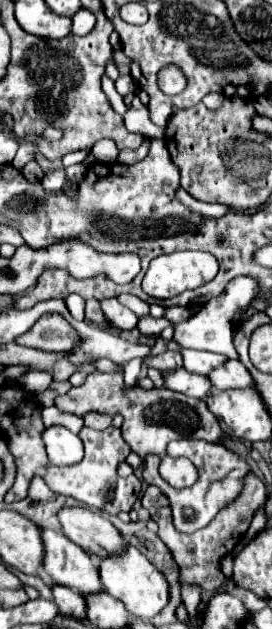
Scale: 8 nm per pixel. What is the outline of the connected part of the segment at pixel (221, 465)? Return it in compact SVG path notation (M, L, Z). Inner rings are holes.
M177 440L177 442L169 444L167 454L169 456L185 456L185 458L189 458L193 462L193 466L197 468L197 472L199 472L199 478L197 478L197 482L193 486L177 490L177 488L169 486L159 476L159 462L161 462L159 456L149 454L143 460L142 477L147 484L159 486L169 496L173 524L179 532L195 532L197 528L203 528L205 524L209 524L209 520L213 520L213 516L221 510L221 504L229 504L229 500L237 498L237 492L241 492L241 478L245 478L247 472L251 470L249 464L243 458L239 458L237 454L229 452L223 446L205 442L205 440ZM185 508L191 508L193 512L197 512L195 520L191 520L191 522L184 520L183 511Z

